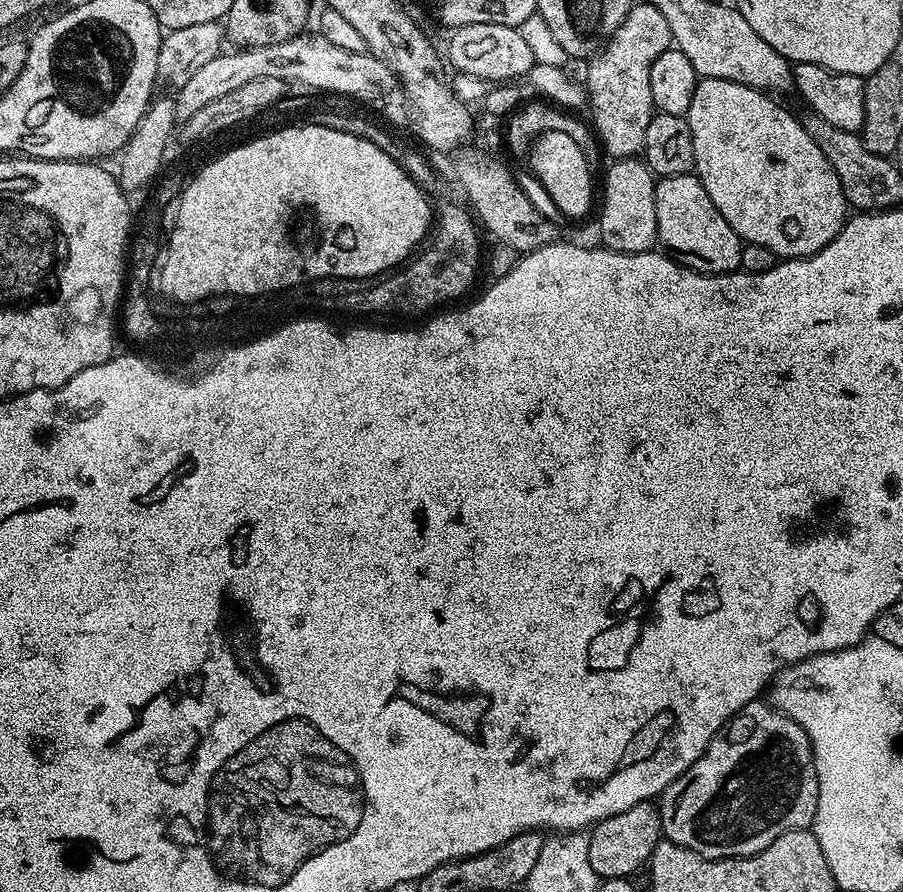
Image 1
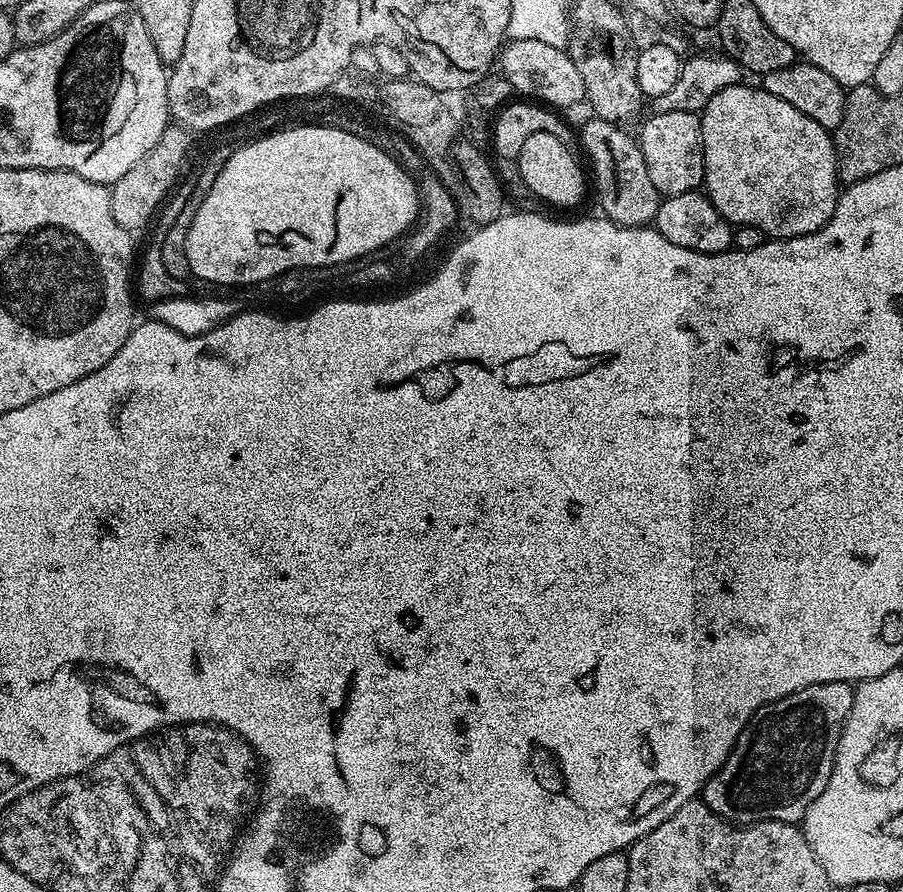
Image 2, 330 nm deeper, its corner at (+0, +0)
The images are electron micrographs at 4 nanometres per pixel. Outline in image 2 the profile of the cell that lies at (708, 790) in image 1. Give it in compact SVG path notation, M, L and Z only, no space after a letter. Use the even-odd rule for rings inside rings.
M835 680L829 684L806 686L786 698L764 704L742 730L724 765L705 782L702 789L705 806L733 826L747 826L763 820L787 824L803 821L810 802L814 802L814 798L826 790L844 720L852 709L853 691L851 683Z

